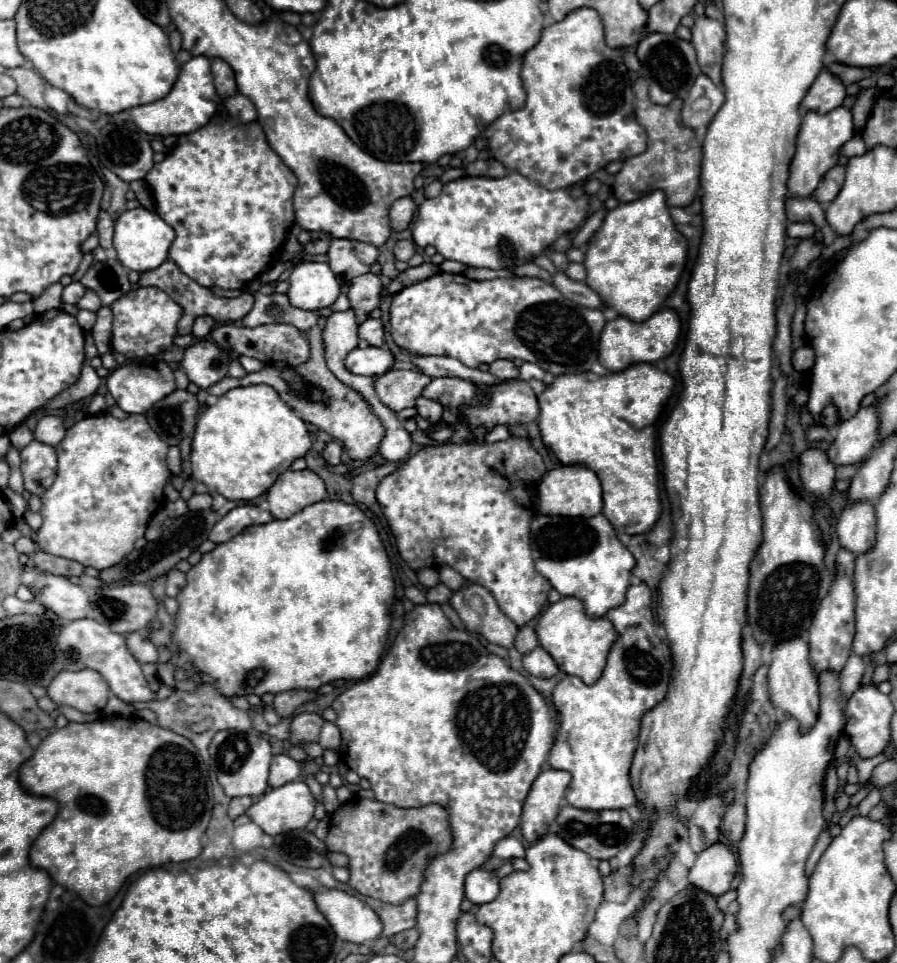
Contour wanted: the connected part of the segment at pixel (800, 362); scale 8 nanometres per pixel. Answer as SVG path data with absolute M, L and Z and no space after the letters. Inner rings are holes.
M801 346L793 354L793 366L797 372L809 372L815 364L815 350L811 346Z

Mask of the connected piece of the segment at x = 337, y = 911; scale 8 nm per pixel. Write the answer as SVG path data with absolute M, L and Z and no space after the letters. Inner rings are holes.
M325 890L315 894L315 902L335 934L345 942L365 944L377 940L383 932L379 916L357 896L341 890Z

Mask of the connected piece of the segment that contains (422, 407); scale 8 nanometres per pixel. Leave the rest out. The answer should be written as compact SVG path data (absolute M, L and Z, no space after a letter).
M419 398L417 400L417 412L419 412L419 416L421 418L425 418L425 420L429 420L431 424L435 424L435 422L439 422L441 420L441 414L443 414L443 406L437 402L437 400L429 400L429 398Z

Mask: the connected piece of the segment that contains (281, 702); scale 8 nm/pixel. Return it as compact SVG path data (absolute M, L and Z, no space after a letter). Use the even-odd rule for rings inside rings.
M291 690L291 692L279 692L275 694L273 708L279 716L291 716L295 708L299 708L303 702L315 698L315 694L309 694L307 690Z

